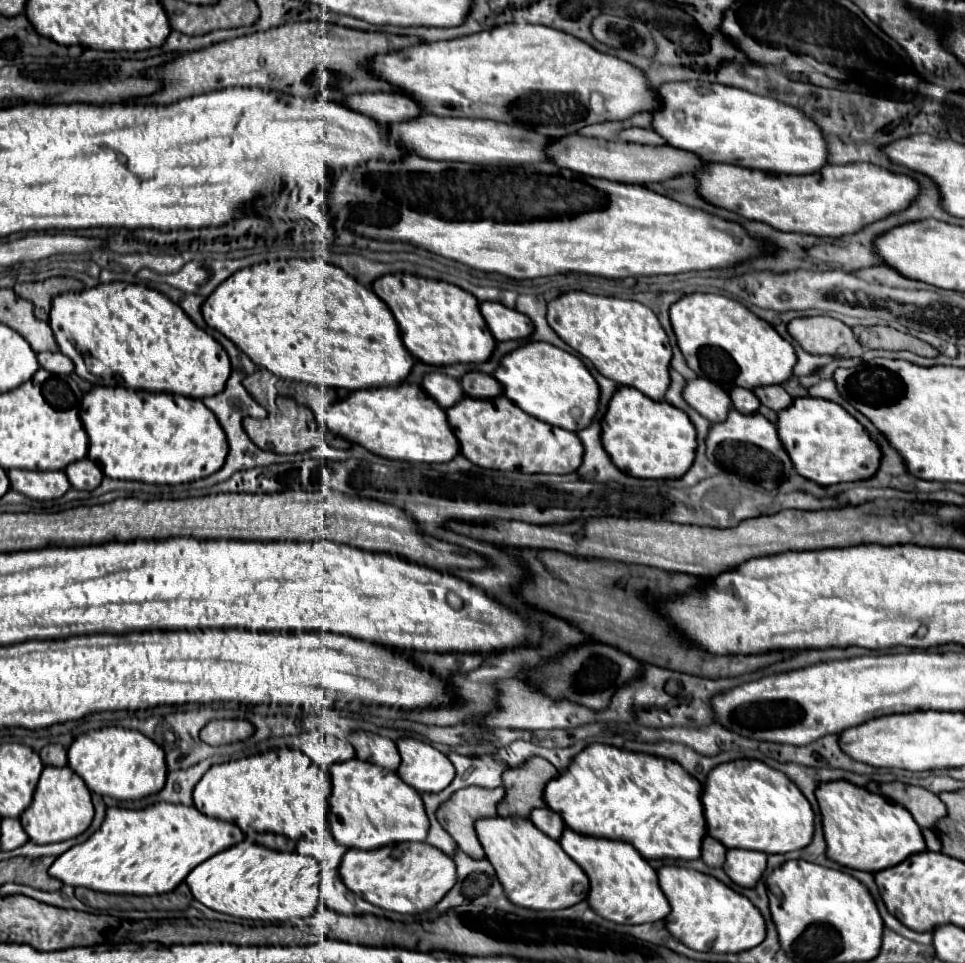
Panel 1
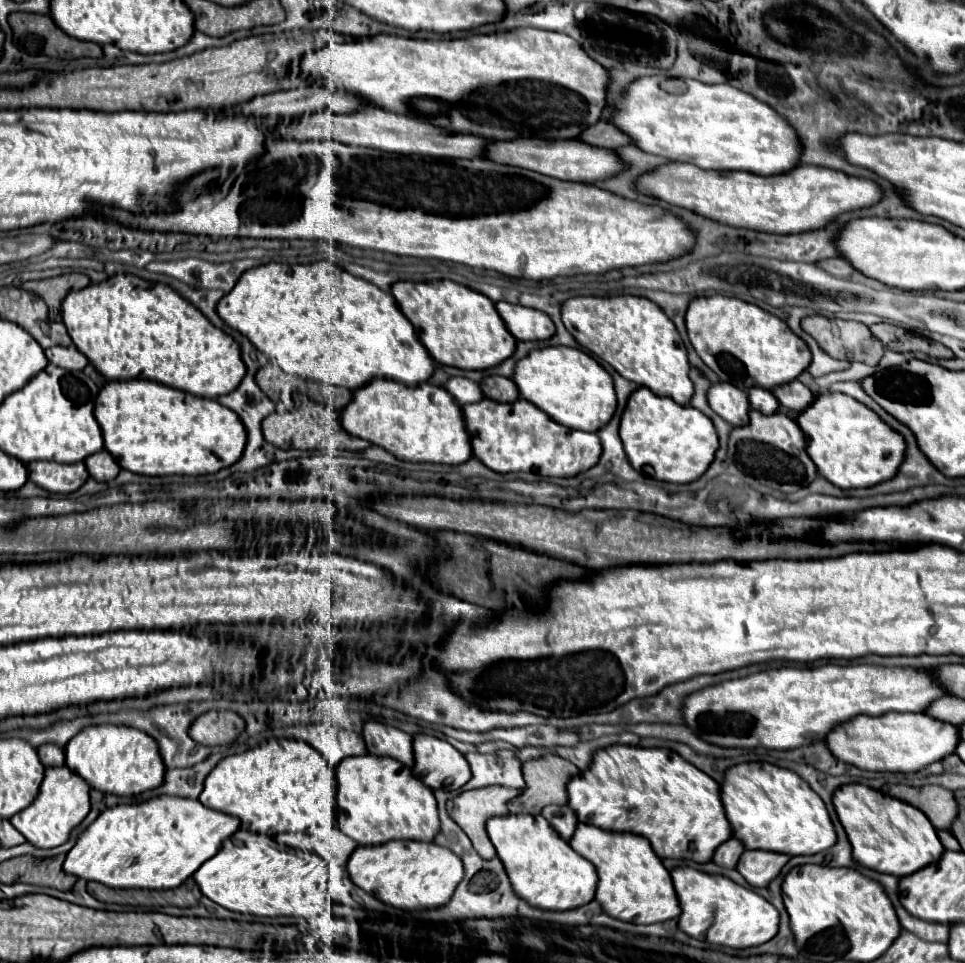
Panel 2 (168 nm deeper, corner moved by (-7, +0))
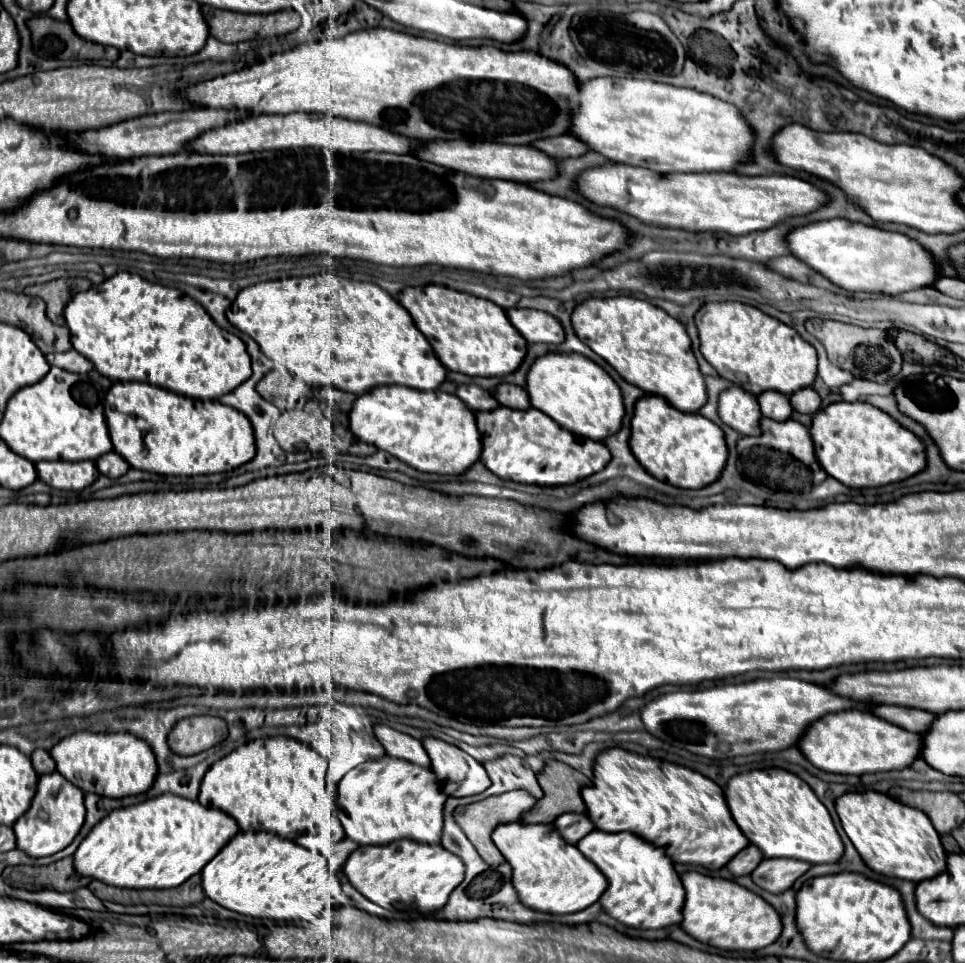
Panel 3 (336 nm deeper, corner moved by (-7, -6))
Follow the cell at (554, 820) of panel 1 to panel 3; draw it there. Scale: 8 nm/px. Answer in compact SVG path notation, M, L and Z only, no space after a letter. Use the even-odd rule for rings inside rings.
M561 814L553 826L569 844L577 844L585 834L593 830L593 822L587 818L587 814Z

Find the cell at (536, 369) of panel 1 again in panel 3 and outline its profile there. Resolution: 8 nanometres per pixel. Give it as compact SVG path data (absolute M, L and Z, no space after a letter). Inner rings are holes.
M575 352L545 354L537 358L527 372L525 390L533 408L539 408L541 412L557 420L557 424L561 424L565 430L597 442L603 442L607 436L617 432L625 414L621 390L617 388L613 378L593 360Z

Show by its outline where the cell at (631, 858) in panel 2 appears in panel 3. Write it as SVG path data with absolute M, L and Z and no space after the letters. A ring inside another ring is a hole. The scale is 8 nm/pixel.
M601 830L589 832L585 838L581 838L577 842L577 848L585 858L589 858L593 864L597 864L597 868L607 878L609 888L603 892L599 902L605 908L605 912L611 914L615 920L619 920L627 926L641 924L641 928L665 928L665 926L681 922L681 904L685 900L685 890L681 888L681 880L679 880L677 872L673 870L671 860L665 856L665 852L661 852L661 848L657 848L629 832L605 834Z

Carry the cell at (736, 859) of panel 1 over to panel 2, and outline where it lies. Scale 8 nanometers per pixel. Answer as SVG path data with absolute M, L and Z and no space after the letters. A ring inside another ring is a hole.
M745 850L737 864L737 870L751 886L767 886L789 860L791 858L787 854L773 854L765 850Z

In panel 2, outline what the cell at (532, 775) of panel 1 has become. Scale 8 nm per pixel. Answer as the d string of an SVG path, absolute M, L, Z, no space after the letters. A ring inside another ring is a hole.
M545 754L523 764L527 788L509 802L511 814L541 814L549 804L567 804L567 782L579 774L579 768L561 756Z

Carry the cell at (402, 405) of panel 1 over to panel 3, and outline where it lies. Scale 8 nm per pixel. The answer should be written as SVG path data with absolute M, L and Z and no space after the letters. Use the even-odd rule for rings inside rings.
M377 386L365 394L361 394L353 410L349 412L349 428L353 436L357 436L365 444L373 444L379 450L389 452L391 456L403 460L405 464L435 474L463 474L471 464L475 464L481 456L481 436L475 426L475 416L457 400L455 394L445 394L441 390L413 390L405 386Z

